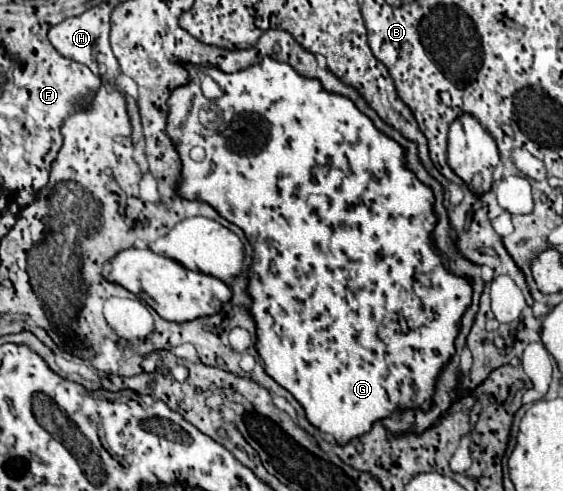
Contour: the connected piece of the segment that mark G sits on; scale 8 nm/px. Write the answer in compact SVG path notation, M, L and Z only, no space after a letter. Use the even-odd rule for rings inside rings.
M267 58L267 60L263 60L261 64L255 64L255 66L247 68L247 70L239 70L239 72L233 72L233 74L225 74L225 72L219 70L219 68L203 68L203 66L201 66L199 70L201 70L203 74L209 74L209 76L221 86L223 96L215 100L215 106L213 106L213 102L203 100L203 96L199 96L199 100L195 100L195 102L191 102L191 98L187 97L185 97L185 100L175 100L177 96L183 96L183 94L185 94L185 88L189 88L189 86L195 88L195 92L201 92L199 82L195 84L195 76L191 76L189 84L175 88L173 94L171 94L171 98L169 98L169 114L166 132L175 144L175 148L182 163L181 175L183 176L181 176L181 180L177 186L177 194L187 200L200 200L199 196L203 196L203 202L211 204L225 220L237 224L237 226L245 232L247 240L249 240L251 246L253 246L253 261L249 269L249 278L251 278L251 280L249 280L248 289L251 298L253 298L253 308L251 308L251 312L253 312L255 322L257 322L257 352L259 352L259 356L261 356L261 360L263 360L263 364L265 364L265 372L267 372L277 384L281 384L283 388L287 388L287 390L301 402L301 406L305 408L307 420L309 420L313 426L317 426L323 434L335 436L339 444L347 444L347 440L351 440L351 438L355 438L355 436L361 436L363 432L367 432L367 428L371 428L371 424L373 424L375 420L381 420L383 416L391 416L391 412L395 412L395 408L399 408L399 404L403 404L403 408L421 408L421 410L427 410L427 408L431 406L431 396L433 396L433 392L435 392L435 378L437 378L437 374L441 372L441 368L449 362L451 354L455 352L453 342L455 342L455 338L457 338L457 334L459 334L459 322L461 322L461 316L463 316L465 308L471 304L471 284L469 284L467 278L459 278L459 276L449 274L449 270L443 266L443 260L437 258L435 250L431 248L431 232L433 232L433 226L435 226L435 214L433 214L433 208L431 208L431 206L433 206L433 192L431 192L425 184L421 184L421 182L415 178L413 172L409 172L409 170L403 166L403 152L405 152L405 150L403 150L397 142L393 142L391 138L387 138L385 134L381 134L381 132L373 126L373 122L371 122L365 114L361 114L361 112L357 110L357 106L355 106L349 98L339 96L339 94L325 92L323 86L319 84L319 80L311 80L311 78L299 76L289 64L281 64L281 62L275 62L275 60ZM203 106L213 106L213 108L219 106L219 112L223 112L223 124L215 124L215 126L209 128L211 120L201 120L201 122L199 122L199 112L195 112L195 108L203 108ZM217 190L229 190L229 204L217 204ZM407 378L411 378L413 384L417 384L417 386L397 386L399 380L401 380L401 384L405 384L403 380L407 380Z

